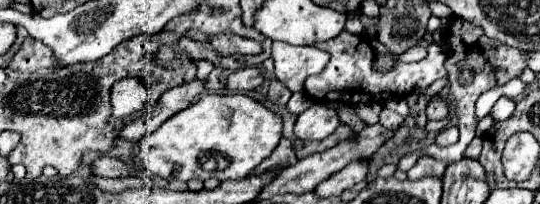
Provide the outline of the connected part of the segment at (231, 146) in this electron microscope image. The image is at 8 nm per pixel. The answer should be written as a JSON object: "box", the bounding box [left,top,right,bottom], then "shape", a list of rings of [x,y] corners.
{"box":[134,95,282,183],"shape":[[[204,95],[194,105],[186,107],[184,111],[170,117],[162,127],[144,135],[134,147],[134,161],[140,169],[148,171],[150,175],[158,175],[162,179],[180,179],[188,183],[190,179],[206,181],[210,177],[218,181],[226,179],[244,179],[252,169],[256,169],[270,153],[276,149],[282,137],[282,119],[268,111],[264,105],[254,101],[248,95]]]}

